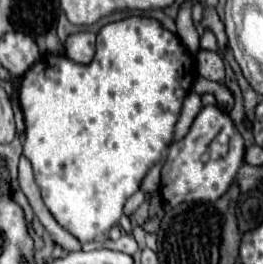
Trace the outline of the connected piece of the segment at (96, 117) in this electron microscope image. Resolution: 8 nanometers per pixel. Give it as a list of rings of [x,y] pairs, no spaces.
[[[145,17],[105,25],[97,35],[97,53],[89,65],[73,63],[63,55],[43,55],[21,77],[19,103],[27,127],[23,155],[33,165],[45,207],[81,243],[107,237],[109,229],[121,219],[125,201],[139,189],[145,173],[165,155],[181,103],[195,77],[195,57],[183,47],[181,39]]]

